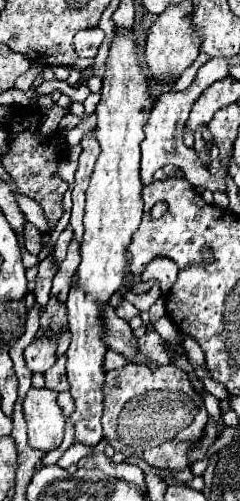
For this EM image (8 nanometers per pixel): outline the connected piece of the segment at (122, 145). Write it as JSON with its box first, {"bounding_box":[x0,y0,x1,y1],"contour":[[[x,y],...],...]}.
{"bounding_box":[67,36,151,446],"contour":[[[115,36],[111,42],[107,70],[103,76],[103,92],[97,104],[97,138],[101,154],[97,158],[85,206],[85,234],[81,242],[81,264],[77,280],[67,296],[69,328],[73,340],[67,350],[67,378],[69,394],[75,400],[75,412],[69,416],[75,428],[75,442],[97,446],[103,440],[101,412],[103,412],[103,384],[105,384],[105,354],[107,328],[103,312],[109,298],[125,284],[127,278],[127,248],[143,216],[143,184],[139,180],[139,144],[145,138],[143,126],[151,112],[151,96],[147,92],[149,74],[137,58],[137,42],[131,36]]]}

